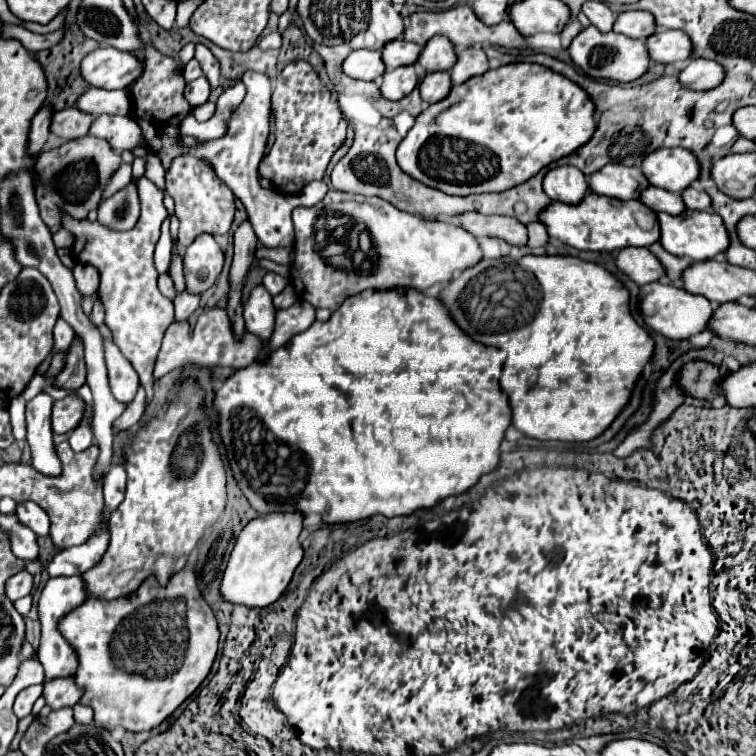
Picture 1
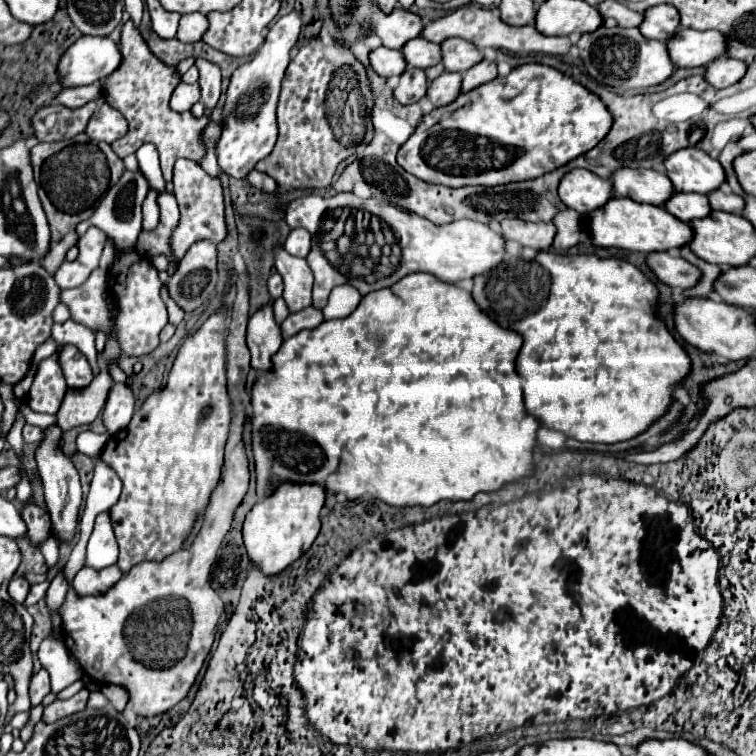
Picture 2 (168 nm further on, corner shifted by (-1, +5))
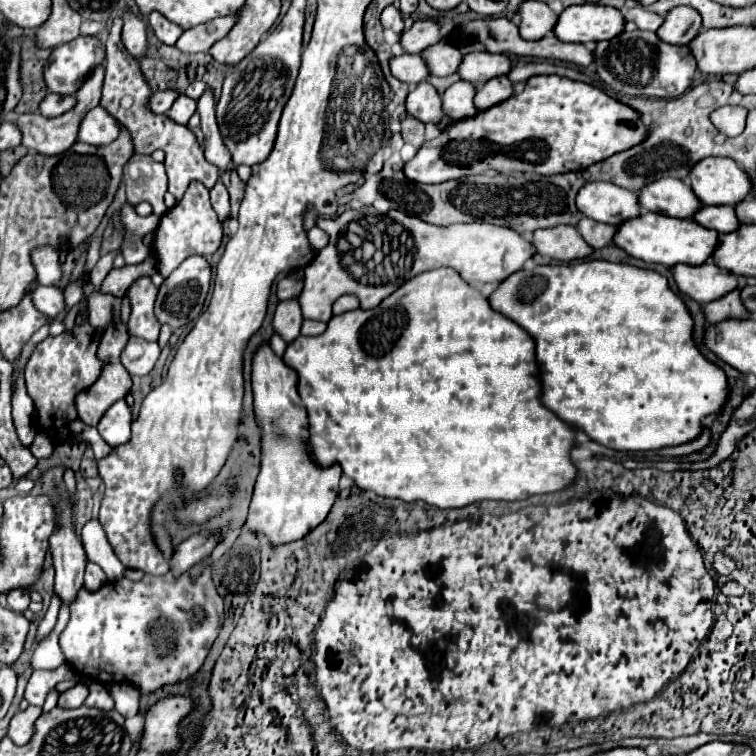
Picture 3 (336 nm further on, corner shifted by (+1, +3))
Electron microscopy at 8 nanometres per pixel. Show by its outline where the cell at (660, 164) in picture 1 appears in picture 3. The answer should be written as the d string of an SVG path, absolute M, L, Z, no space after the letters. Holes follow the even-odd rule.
M708 157L692 169L692 189L704 205L738 205L752 193L752 181L734 159Z

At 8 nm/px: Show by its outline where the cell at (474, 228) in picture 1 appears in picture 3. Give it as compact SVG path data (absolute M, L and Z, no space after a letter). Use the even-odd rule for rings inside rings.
M572 225L540 229L534 233L532 243L540 255L546 255L546 257L550 257L554 261L562 261L562 263L568 263L574 259L584 259L594 251Z

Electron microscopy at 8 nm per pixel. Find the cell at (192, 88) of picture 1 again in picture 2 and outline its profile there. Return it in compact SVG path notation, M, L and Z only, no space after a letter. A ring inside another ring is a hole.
M180 83L174 93L172 93L172 101L170 101L170 107L174 111L188 111L192 109L192 105L200 99L200 85L198 83Z

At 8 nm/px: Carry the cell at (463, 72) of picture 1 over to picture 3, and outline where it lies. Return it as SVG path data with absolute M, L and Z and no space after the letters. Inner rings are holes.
M500 77L500 79L490 79L486 85L478 87L474 103L480 111L494 107L498 103L504 103L504 99L512 97L512 83L508 77Z

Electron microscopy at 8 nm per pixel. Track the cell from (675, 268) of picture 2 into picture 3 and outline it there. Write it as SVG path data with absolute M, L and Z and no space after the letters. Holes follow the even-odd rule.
M710 259L704 265L692 267L692 265L676 265L674 267L674 279L678 283L678 289L698 303L708 303L724 297L726 293L740 289L738 277L730 271L724 271L716 267L716 263Z

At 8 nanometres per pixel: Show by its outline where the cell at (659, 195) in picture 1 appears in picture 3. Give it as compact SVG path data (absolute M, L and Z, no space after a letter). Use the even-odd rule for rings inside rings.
M716 205L716 207L702 207L696 215L694 215L694 221L708 227L708 229L714 229L718 233L732 233L740 227L740 221L736 217L736 211L734 207L730 205Z

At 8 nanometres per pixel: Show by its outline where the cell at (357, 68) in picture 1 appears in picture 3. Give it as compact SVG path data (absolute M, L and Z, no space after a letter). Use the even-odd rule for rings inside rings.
M420 55L394 57L390 61L390 69L396 79L400 79L412 87L416 87L420 81L424 81L430 75L428 65L424 63L424 57L420 57Z

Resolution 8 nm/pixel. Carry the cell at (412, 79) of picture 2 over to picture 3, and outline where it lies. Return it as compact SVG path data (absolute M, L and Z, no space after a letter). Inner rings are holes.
M422 81L416 89L410 91L406 99L406 109L424 125L438 125L442 119L442 99L428 81Z

